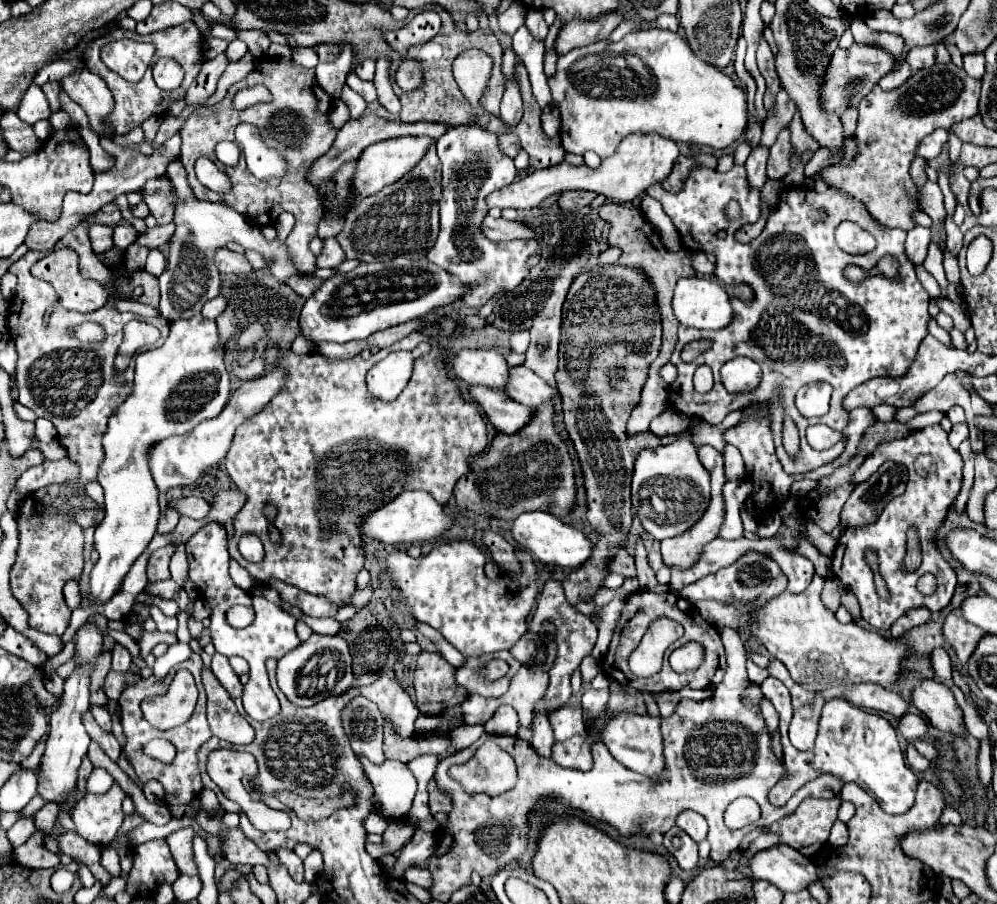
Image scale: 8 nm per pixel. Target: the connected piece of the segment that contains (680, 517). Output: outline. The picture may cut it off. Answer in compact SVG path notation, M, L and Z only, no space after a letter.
M677 437L669 445L643 449L635 459L633 469L633 509L641 525L655 539L677 537L693 527L709 507L711 475L697 459L697 449L689 437Z

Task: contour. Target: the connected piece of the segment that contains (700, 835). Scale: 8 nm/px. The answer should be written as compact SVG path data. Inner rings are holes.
M689 809L687 811L681 811L677 815L675 825L681 827L687 835L691 835L693 841L697 841L697 843L707 837L707 821L705 821L703 815L699 815L695 811L689 811Z

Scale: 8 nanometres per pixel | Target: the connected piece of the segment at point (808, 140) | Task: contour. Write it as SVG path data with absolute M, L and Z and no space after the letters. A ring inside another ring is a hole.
M795 115L795 117L793 117L793 121L791 121L791 125L789 125L789 131L791 131L791 145L793 145L793 153L795 153L795 157L797 157L797 159L799 159L803 153L807 153L807 151L811 151L811 153L813 153L813 151L817 151L817 149L819 149L817 141L805 133L803 123L801 123L801 117L799 117L799 115Z

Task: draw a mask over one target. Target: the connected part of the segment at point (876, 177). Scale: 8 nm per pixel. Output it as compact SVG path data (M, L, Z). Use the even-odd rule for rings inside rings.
M935 63L933 67L919 69L915 71L901 87L883 91L879 85L873 87L873 91L859 103L859 119L857 119L857 129L855 129L855 157L849 165L833 165L829 171L823 173L823 181L827 185L839 187L859 201L865 203L867 211L883 225L887 227L899 227L903 231L909 231L915 227L913 213L921 211L919 207L919 187L909 175L909 165L915 159L915 153L919 149L919 143L931 135L937 127L953 127L955 123L977 115L977 105L979 105L979 89L981 81L971 79L961 67L955 67L953 63Z

